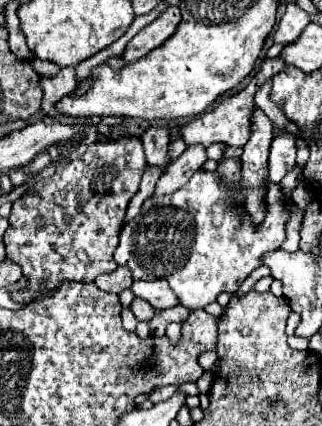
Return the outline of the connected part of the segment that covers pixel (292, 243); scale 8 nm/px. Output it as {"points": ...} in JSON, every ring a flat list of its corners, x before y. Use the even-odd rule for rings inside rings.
{"points":[[293,203,289,207,291,207,291,223,287,223,287,243,283,243,283,251,297,251,303,211,299,211,299,207,295,207]]}

